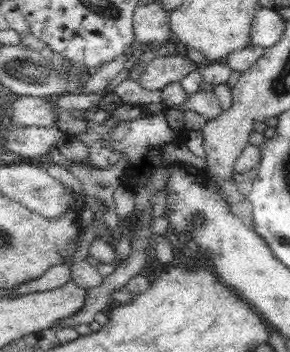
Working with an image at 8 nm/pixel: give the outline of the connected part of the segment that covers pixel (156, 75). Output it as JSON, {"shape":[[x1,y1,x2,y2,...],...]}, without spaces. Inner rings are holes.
{"shape":[[183,53,157,57,145,66,147,72,145,72,141,84,145,88,155,90,168,82,179,82,184,76,193,74,198,67,198,63,190,60]]}

